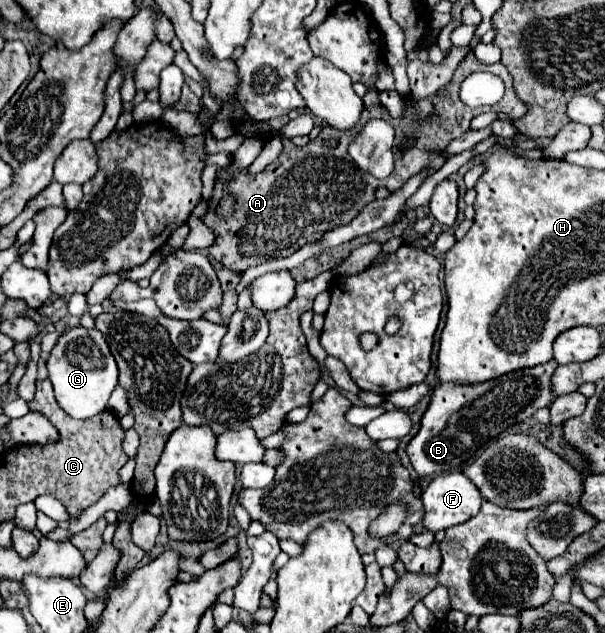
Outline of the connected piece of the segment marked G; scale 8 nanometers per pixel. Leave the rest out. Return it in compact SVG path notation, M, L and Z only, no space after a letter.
M76 326L58 338L48 360L50 382L56 402L72 418L92 418L108 408L108 398L118 386L118 366L104 336L96 328Z

